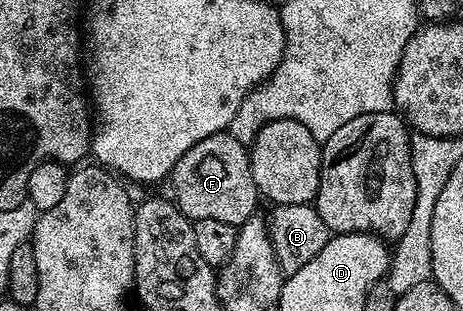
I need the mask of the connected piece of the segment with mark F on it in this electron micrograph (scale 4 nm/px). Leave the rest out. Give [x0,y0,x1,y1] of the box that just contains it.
[169,131,261,229]

